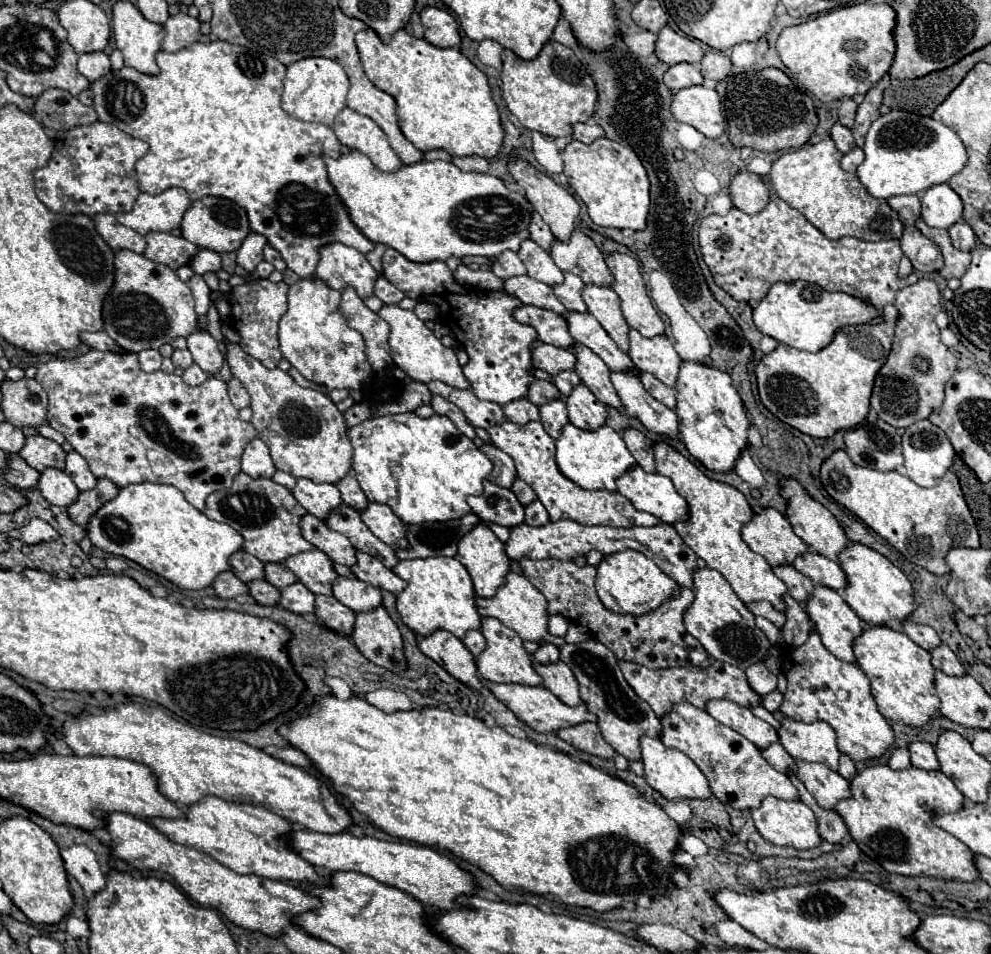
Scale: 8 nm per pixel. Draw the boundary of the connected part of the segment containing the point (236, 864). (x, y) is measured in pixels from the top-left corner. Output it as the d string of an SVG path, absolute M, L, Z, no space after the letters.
M205 797L199 803L187 809L185 819L151 819L153 827L165 833L169 839L195 847L221 865L237 871L237 873L251 873L265 879L295 883L295 885L315 885L315 887L329 887L329 875L319 875L311 863L307 863L295 851L287 851L283 843L279 843L279 835L283 831L293 831L293 823L275 815L259 805L241 805L223 801L219 797Z

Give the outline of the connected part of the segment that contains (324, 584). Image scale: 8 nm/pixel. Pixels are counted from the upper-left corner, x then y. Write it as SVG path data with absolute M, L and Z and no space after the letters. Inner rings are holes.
M319 549L291 555L283 561L283 565L293 571L297 581L301 581L311 593L331 595L331 583L337 577L333 571L333 561Z

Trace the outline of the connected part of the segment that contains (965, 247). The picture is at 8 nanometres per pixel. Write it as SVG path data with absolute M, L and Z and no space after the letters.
M957 221L955 225L949 227L951 243L959 251L971 251L975 247L975 233L965 221Z

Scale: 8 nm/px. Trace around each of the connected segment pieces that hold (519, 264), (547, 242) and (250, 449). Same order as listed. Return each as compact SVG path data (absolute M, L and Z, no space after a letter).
M505 251L503 255L499 255L493 265L491 265L491 271L501 277L501 279L507 279L507 277L515 277L515 275L525 275L527 269L523 267L523 261L519 259L519 255L515 251Z
M533 211L533 213L531 213L529 235L531 235L531 239L533 239L537 245L541 245L545 251L549 251L549 247L551 247L551 245L553 245L553 241L555 241L553 233L549 231L547 223L541 219L541 215L539 215L537 211Z
M255 437L253 441L247 443L241 459L241 469L251 477L273 477L275 465L271 461L269 447L267 443L263 443L263 439Z

